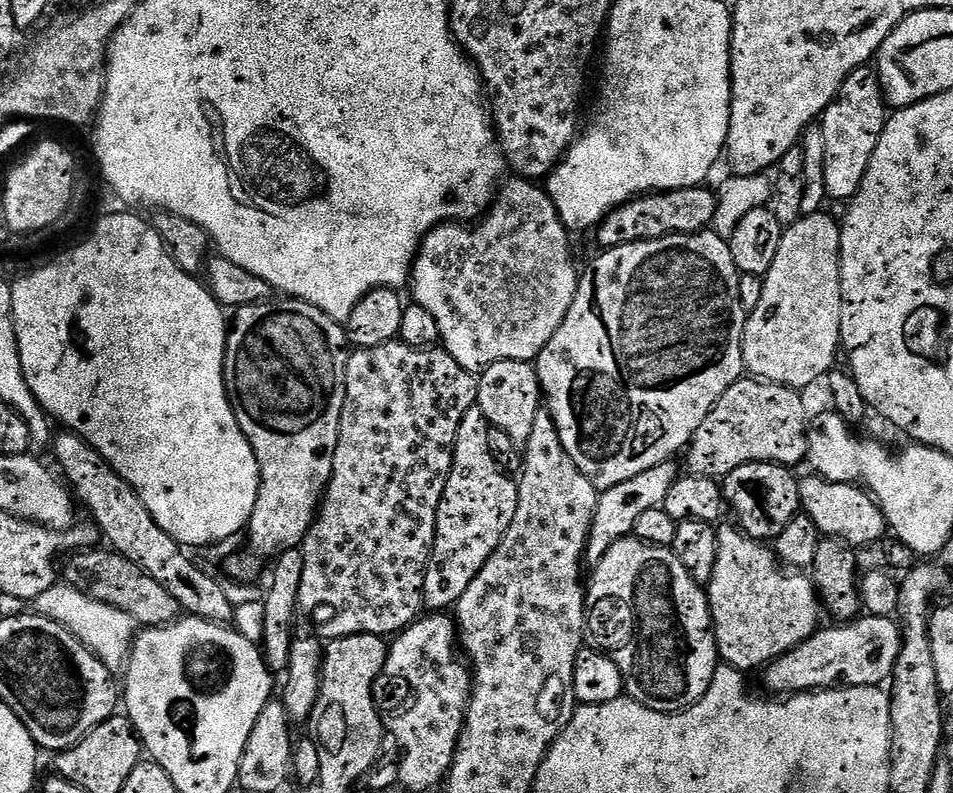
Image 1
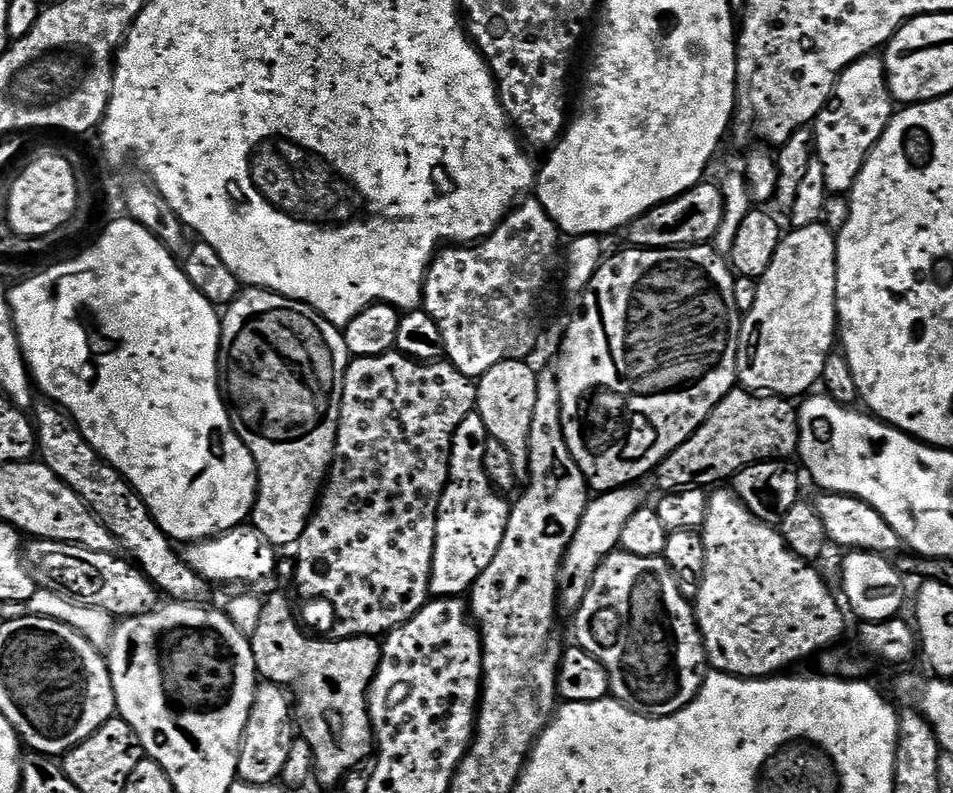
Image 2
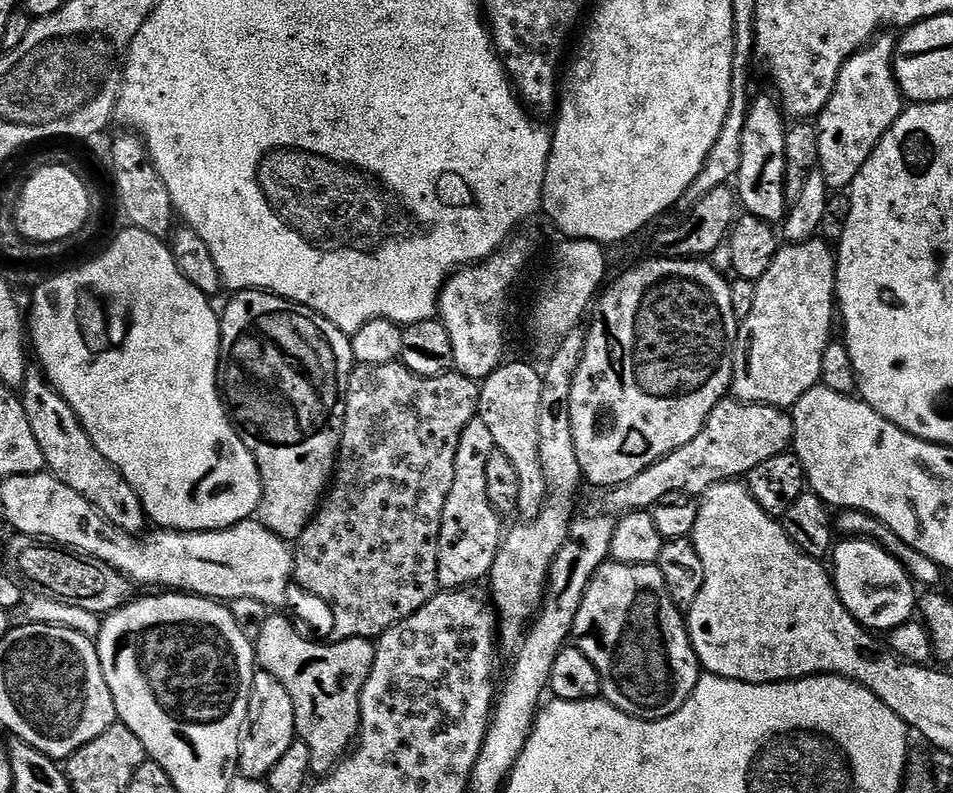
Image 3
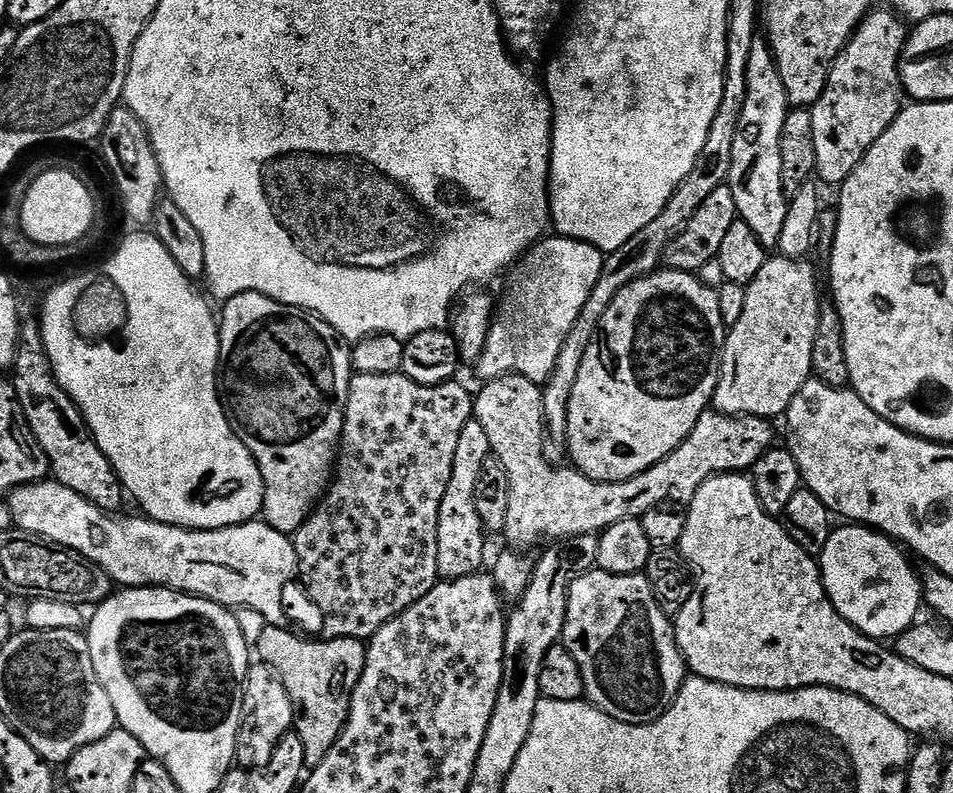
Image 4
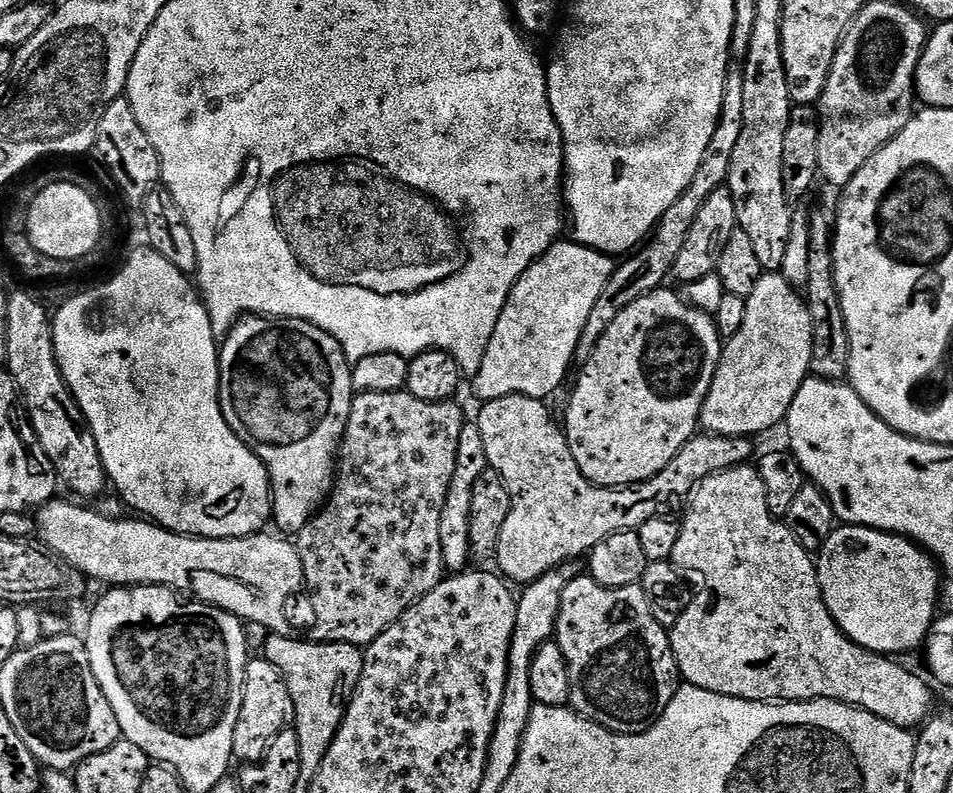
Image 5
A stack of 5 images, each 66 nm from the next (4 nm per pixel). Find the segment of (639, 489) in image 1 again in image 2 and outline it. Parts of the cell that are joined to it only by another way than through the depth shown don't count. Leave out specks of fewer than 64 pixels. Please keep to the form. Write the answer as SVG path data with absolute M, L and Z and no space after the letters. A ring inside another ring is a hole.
M640 486L615 488L609 492L593 495L588 501L586 510L582 514L582 522L578 522L578 530L560 567L560 603L559 607L575 613L580 603L586 598L586 590L590 590L590 582L594 582L594 574L598 574L598 566L611 552L617 551L622 538L622 530L626 527L632 515L638 509L645 507L644 492Z

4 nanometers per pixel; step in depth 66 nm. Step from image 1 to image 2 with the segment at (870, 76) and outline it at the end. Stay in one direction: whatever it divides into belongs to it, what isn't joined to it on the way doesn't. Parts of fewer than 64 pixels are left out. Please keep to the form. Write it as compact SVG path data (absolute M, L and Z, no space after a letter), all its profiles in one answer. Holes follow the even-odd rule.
M883 55L863 56L854 61L838 78L836 89L828 104L817 114L814 121L816 133L815 159L822 162L822 174L826 174L829 193L851 193L862 166L882 138L894 115L892 91L888 89L888 71Z

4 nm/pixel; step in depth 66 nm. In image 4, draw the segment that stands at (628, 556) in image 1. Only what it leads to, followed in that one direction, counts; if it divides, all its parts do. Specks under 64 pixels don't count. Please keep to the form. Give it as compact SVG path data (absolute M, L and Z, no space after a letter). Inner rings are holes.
M598 567L584 572L568 587L562 647L578 662L587 703L618 722L652 724L678 698L686 679L684 656L676 641L673 617L660 609L647 575L615 576Z

